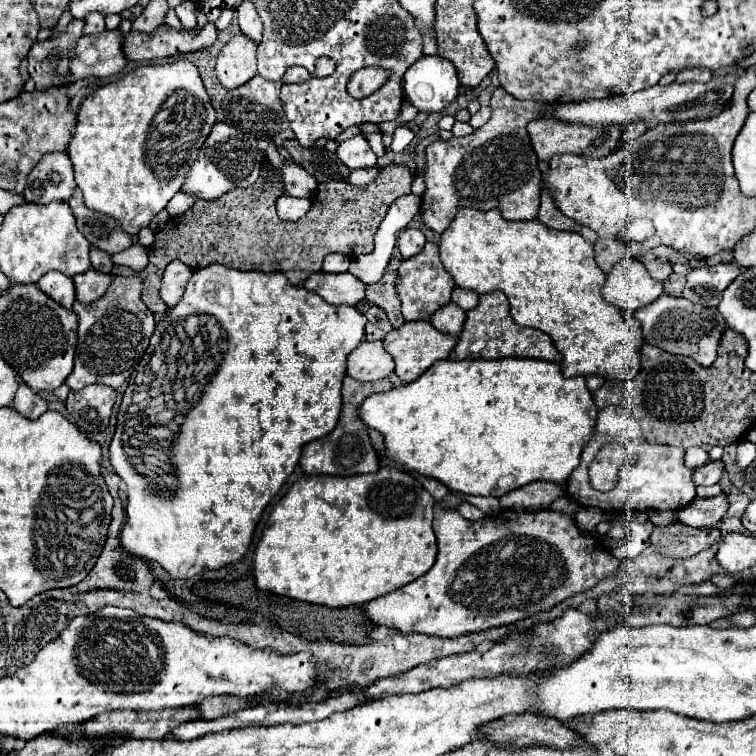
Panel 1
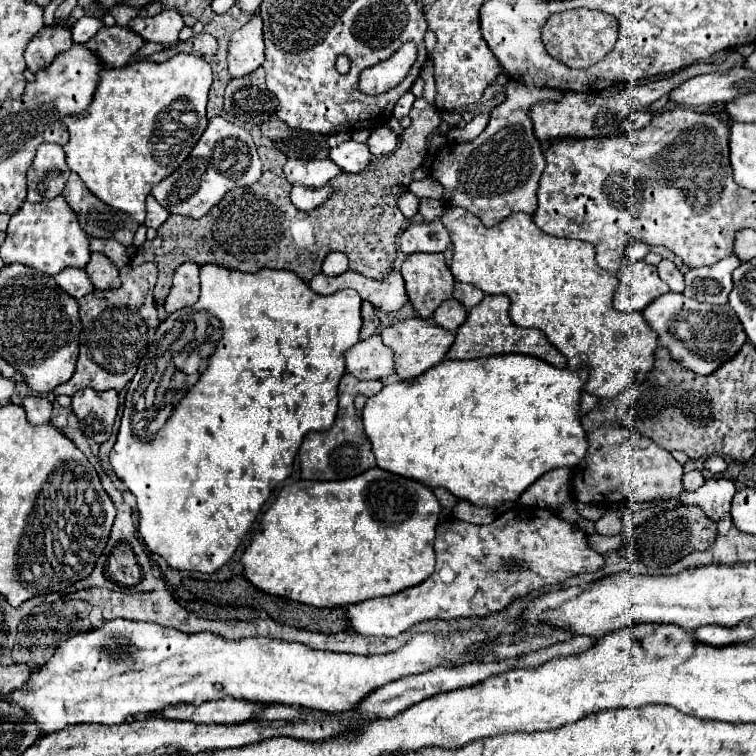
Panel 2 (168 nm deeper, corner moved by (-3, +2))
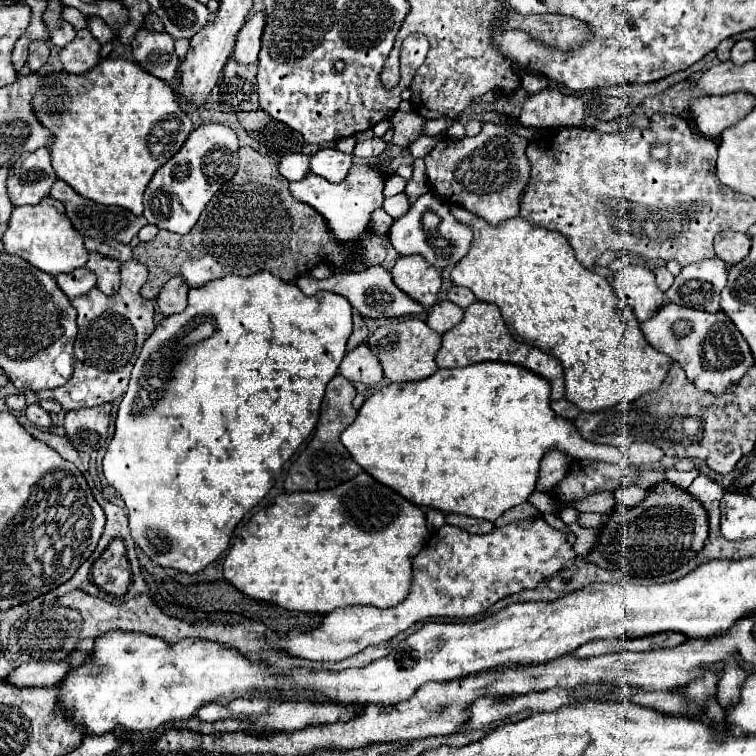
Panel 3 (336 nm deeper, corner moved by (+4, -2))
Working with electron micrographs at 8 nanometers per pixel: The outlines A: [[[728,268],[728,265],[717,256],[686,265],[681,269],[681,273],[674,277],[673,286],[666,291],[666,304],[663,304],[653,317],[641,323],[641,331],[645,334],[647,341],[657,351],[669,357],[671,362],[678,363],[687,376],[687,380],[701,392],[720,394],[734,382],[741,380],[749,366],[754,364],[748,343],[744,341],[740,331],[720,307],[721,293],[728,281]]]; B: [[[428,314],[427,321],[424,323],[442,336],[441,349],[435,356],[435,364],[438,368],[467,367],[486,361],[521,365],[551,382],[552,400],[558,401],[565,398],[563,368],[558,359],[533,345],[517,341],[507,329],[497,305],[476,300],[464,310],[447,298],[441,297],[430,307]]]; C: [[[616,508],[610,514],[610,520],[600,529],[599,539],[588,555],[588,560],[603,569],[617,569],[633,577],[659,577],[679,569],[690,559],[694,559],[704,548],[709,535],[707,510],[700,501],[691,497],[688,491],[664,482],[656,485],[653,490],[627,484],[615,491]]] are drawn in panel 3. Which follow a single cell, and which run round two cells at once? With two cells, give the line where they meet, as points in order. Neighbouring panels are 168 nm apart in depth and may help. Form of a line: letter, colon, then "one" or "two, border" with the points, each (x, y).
A: two, border (667, 301), (711, 312), (720, 310)
B: two, border (464, 310), (461, 320), (442, 336)
C: two, border (648, 490), (644, 499), (637, 504), (616, 508)

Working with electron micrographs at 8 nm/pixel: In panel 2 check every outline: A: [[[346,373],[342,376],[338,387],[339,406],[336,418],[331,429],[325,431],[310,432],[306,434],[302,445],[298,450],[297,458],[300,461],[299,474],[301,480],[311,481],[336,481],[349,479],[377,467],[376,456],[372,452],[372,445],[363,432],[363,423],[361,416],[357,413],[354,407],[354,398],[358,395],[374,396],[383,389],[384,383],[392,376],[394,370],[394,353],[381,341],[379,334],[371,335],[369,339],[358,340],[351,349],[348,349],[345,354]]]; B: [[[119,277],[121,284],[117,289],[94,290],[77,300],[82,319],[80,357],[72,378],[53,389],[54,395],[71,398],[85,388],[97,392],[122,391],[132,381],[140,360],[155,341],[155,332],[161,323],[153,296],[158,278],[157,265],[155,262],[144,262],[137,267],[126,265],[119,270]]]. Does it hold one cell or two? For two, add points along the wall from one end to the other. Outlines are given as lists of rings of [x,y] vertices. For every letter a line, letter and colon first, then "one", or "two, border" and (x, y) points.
A: two, border (346, 372), (361, 379), (382, 379), (384, 381)
B: one

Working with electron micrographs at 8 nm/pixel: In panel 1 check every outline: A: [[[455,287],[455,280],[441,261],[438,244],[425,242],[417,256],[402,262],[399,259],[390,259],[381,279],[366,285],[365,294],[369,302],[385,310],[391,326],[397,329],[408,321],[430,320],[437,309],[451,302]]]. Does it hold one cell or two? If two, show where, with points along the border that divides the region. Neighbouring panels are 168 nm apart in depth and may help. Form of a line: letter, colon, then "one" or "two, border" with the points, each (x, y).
A: two, border (402, 262), (397, 267), (395, 286), (401, 316), (405, 321)

